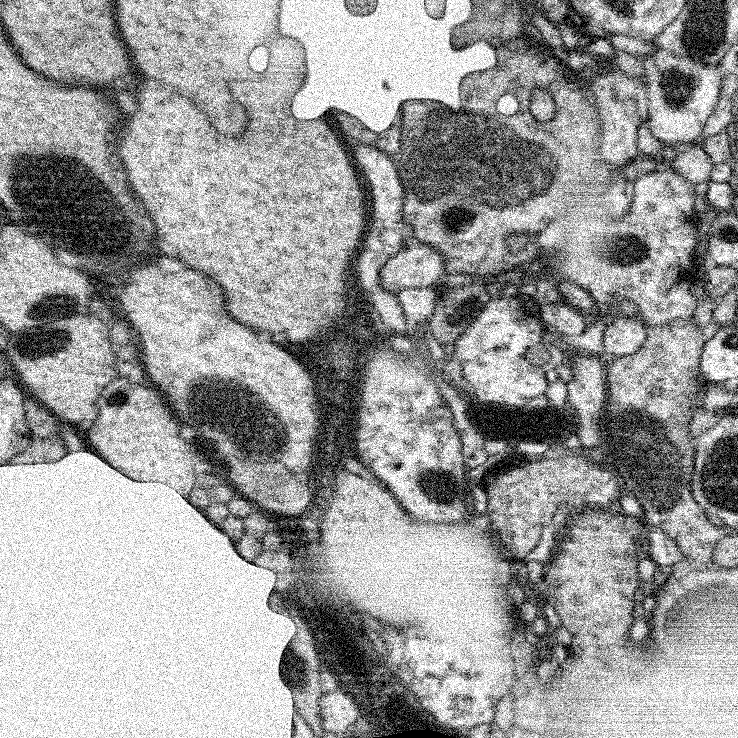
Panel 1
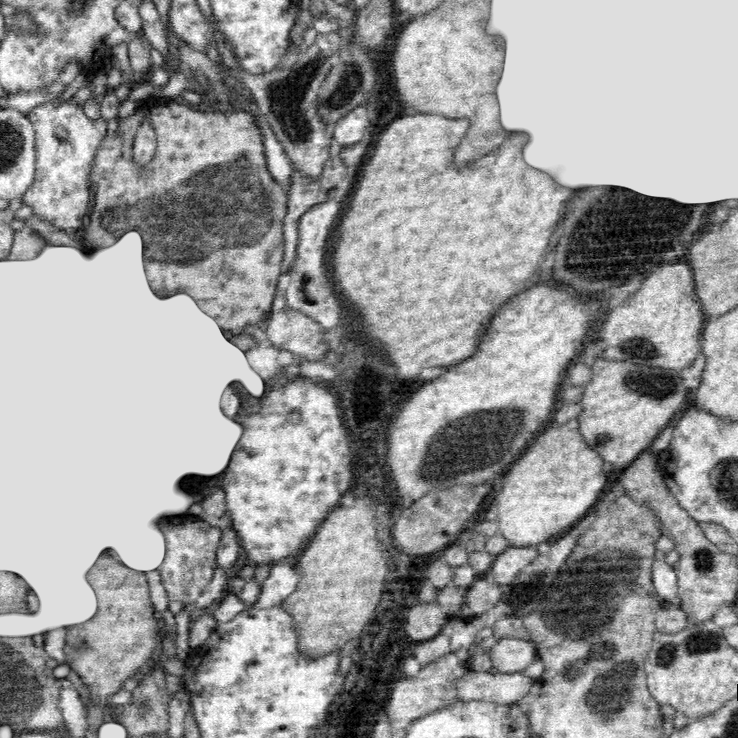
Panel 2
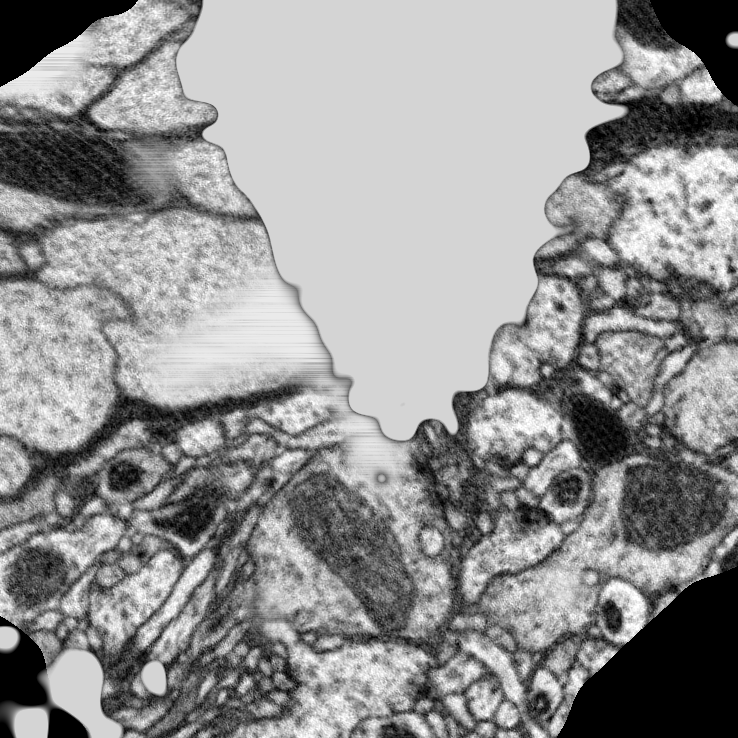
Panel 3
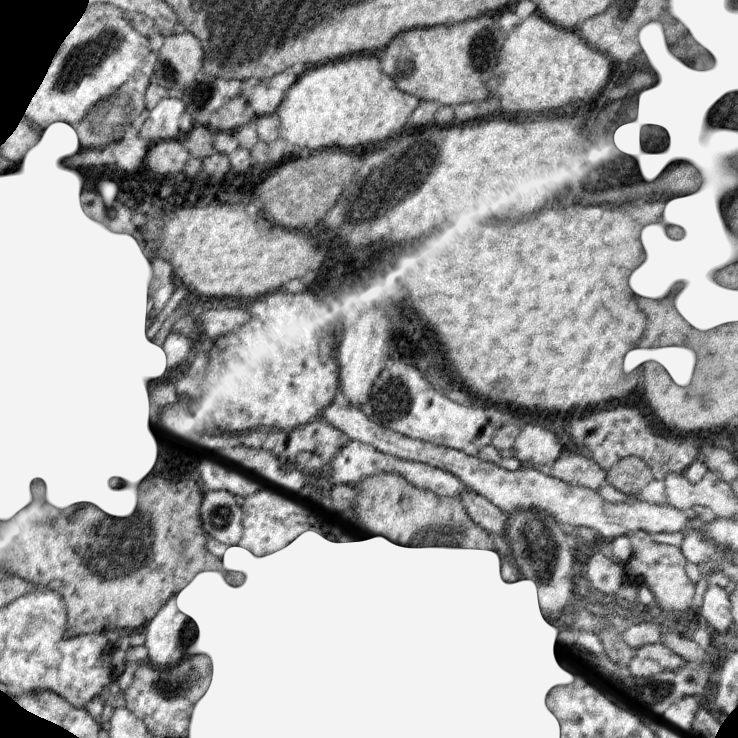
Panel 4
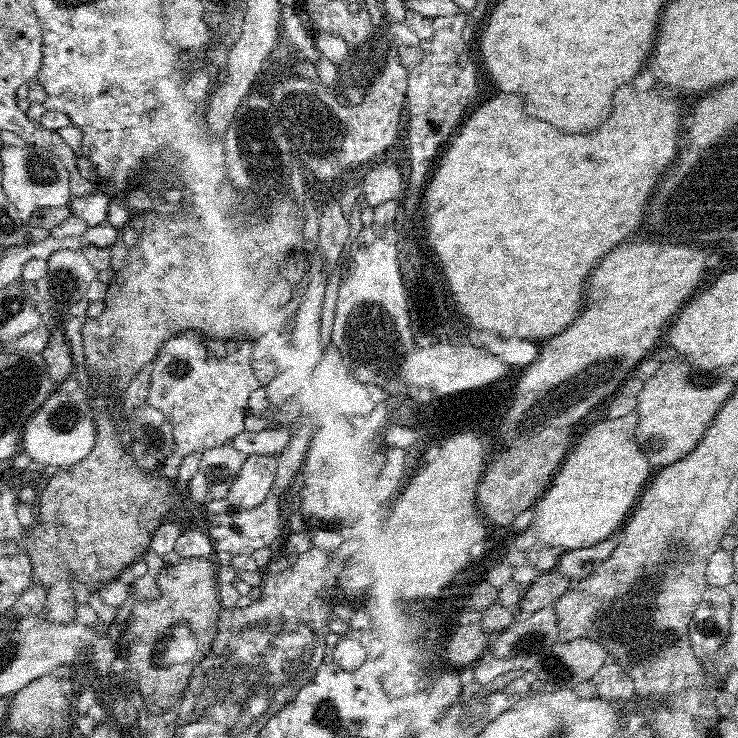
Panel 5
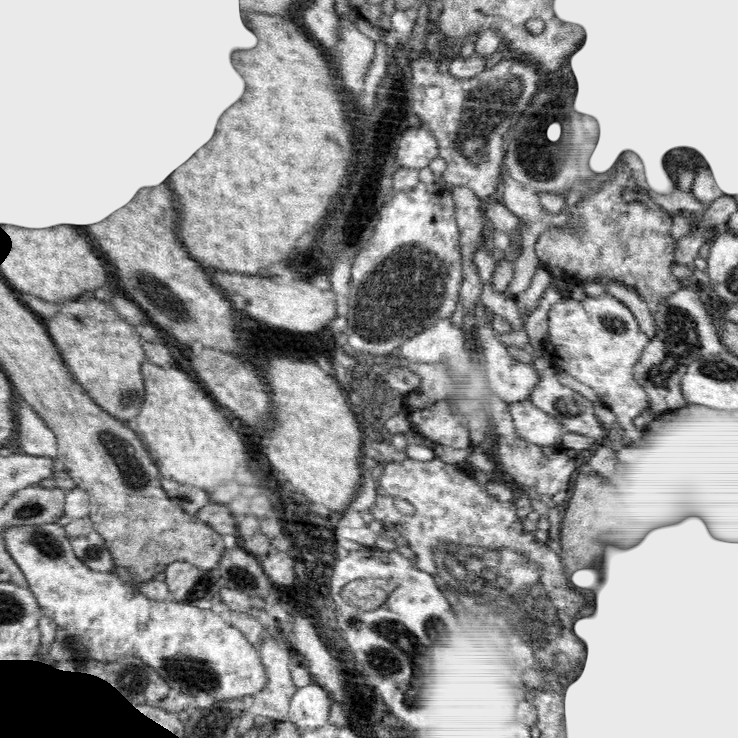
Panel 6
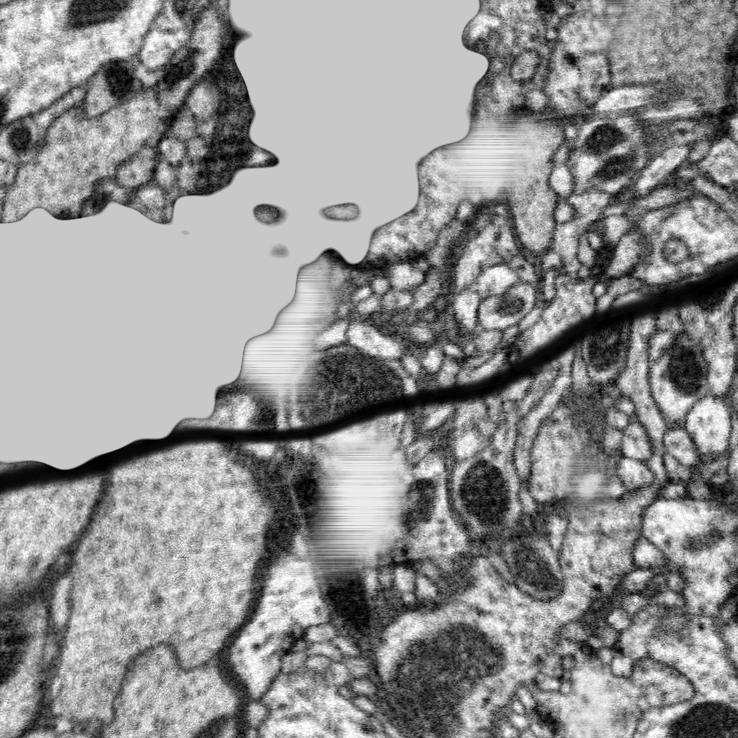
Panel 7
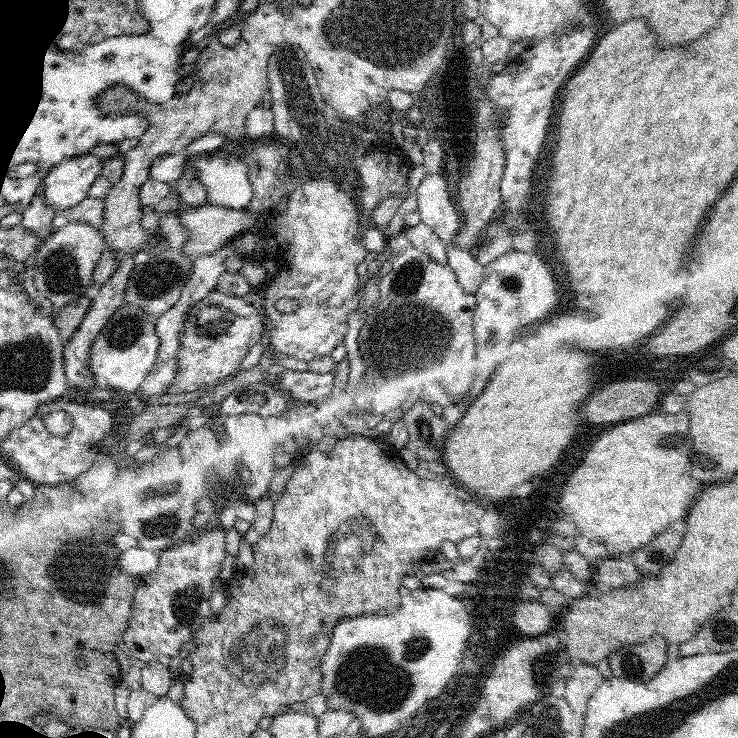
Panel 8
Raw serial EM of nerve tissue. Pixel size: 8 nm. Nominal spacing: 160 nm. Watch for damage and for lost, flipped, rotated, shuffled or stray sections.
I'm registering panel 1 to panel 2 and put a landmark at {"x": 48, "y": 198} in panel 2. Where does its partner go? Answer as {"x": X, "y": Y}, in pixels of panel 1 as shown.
{"x": 634, "y": 135}

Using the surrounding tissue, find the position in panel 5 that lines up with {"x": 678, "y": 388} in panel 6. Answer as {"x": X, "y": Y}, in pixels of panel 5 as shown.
{"x": 120, "y": 436}

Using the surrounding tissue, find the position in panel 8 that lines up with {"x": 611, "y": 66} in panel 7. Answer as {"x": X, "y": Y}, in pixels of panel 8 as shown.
{"x": 120, "y": 605}

